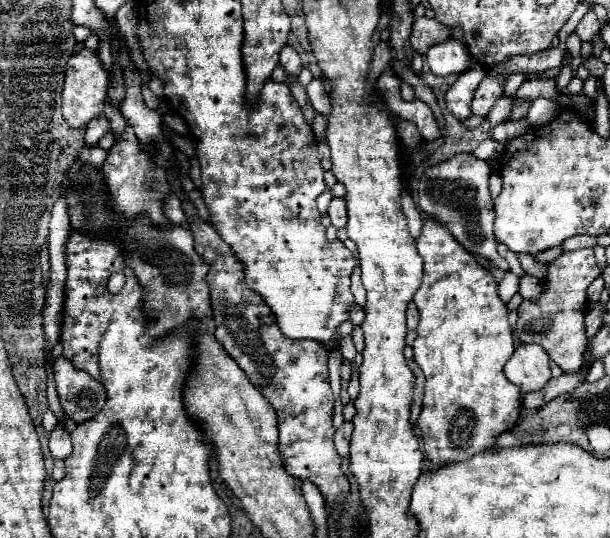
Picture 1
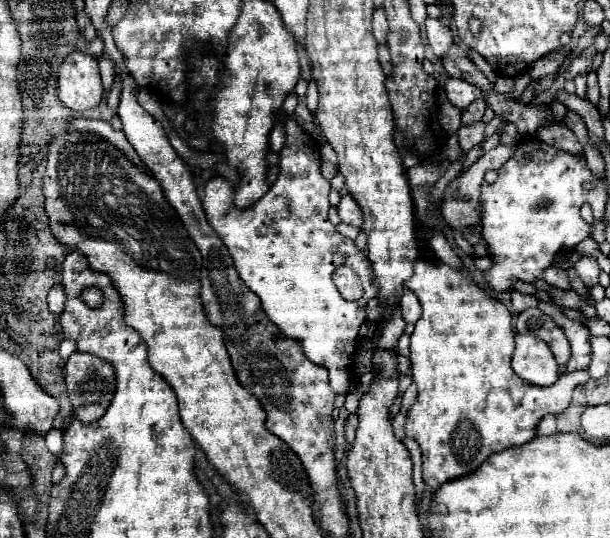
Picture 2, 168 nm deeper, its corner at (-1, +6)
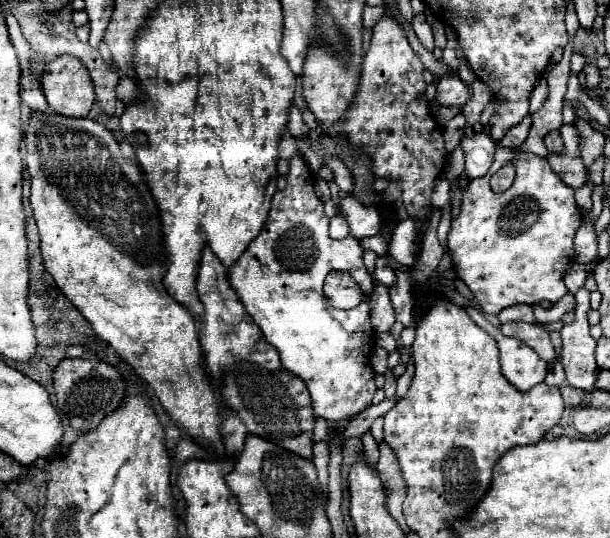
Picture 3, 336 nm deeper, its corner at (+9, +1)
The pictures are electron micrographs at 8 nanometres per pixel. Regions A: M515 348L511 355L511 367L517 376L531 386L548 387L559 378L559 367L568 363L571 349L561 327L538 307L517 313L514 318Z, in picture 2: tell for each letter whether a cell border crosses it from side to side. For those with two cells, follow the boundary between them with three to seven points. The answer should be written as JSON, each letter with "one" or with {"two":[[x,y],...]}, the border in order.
{"A":{"two":[[515,333],[531,333],[539,337],[548,346],[559,366]]}}

